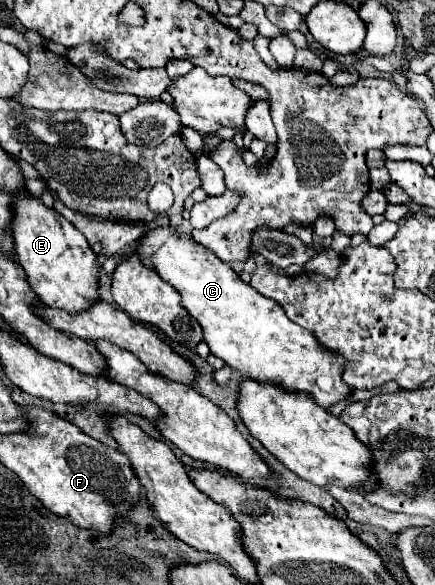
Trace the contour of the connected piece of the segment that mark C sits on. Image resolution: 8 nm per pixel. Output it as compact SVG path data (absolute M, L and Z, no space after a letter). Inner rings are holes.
M160 226L150 230L142 238L138 246L138 254L146 266L154 268L168 284L172 284L182 294L182 306L200 322L204 340L208 342L210 352L222 358L230 368L238 370L246 380L280 386L286 392L304 392L312 396L312 400L322 408L330 408L332 404L338 404L350 398L352 388L348 388L348 384L342 380L348 360L344 360L340 352L322 348L322 344L316 342L316 336L312 332L308 332L306 328L300 328L298 324L286 318L280 304L252 290L250 284L246 284L226 262L220 262L216 256L212 256L212 252L208 252L204 246L196 244L188 236L176 236L176 232L172 232L168 226L166 228Z

